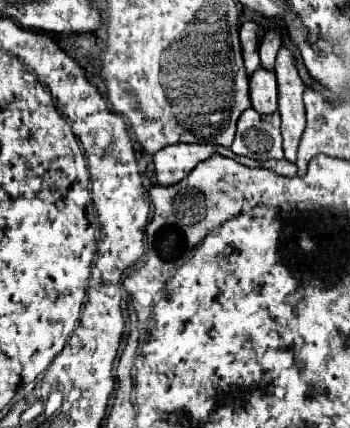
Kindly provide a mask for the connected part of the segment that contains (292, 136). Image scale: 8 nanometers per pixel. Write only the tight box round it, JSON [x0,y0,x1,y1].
[276,47,306,163]

